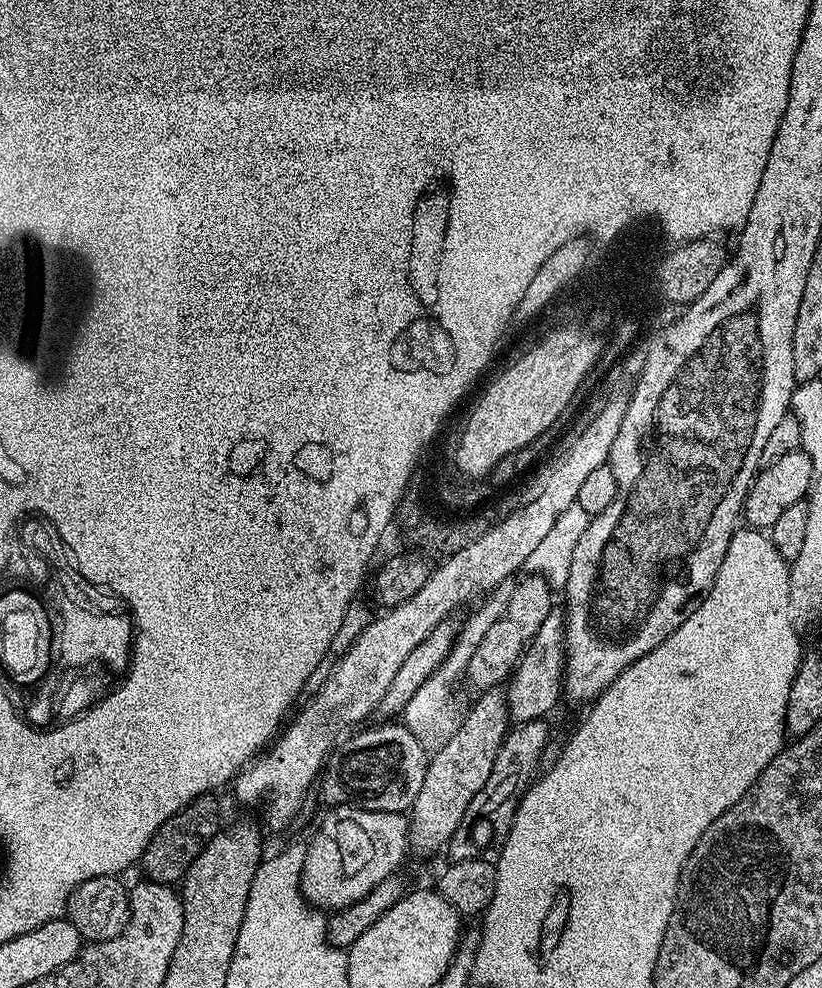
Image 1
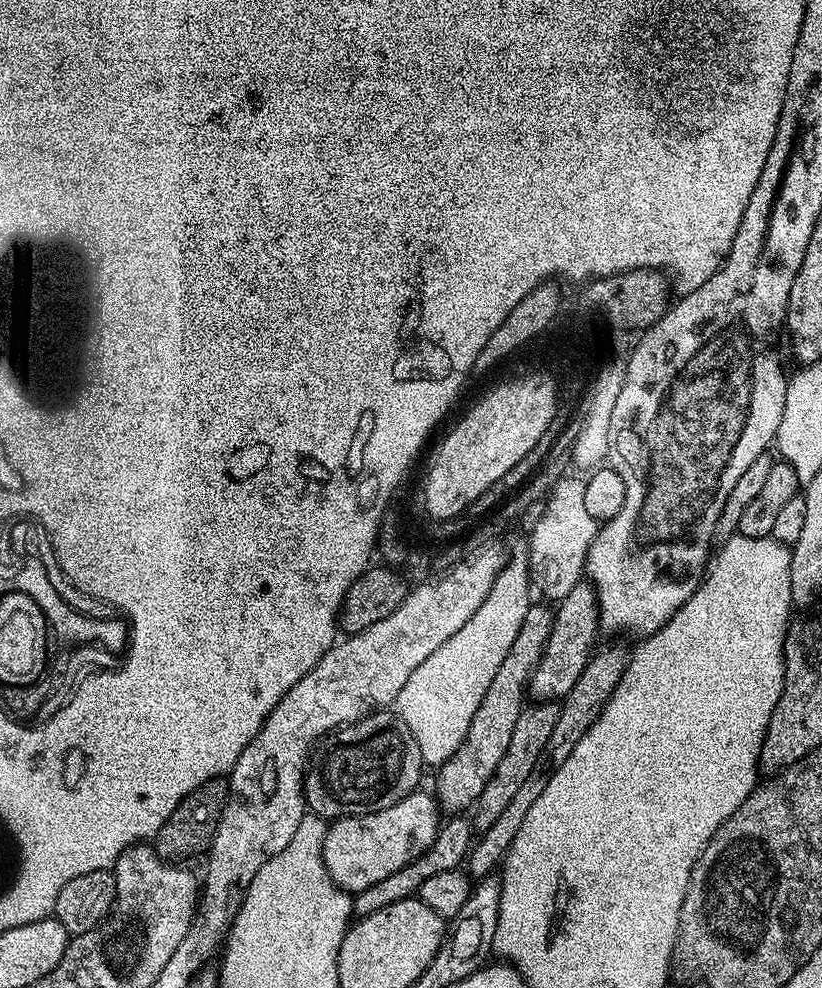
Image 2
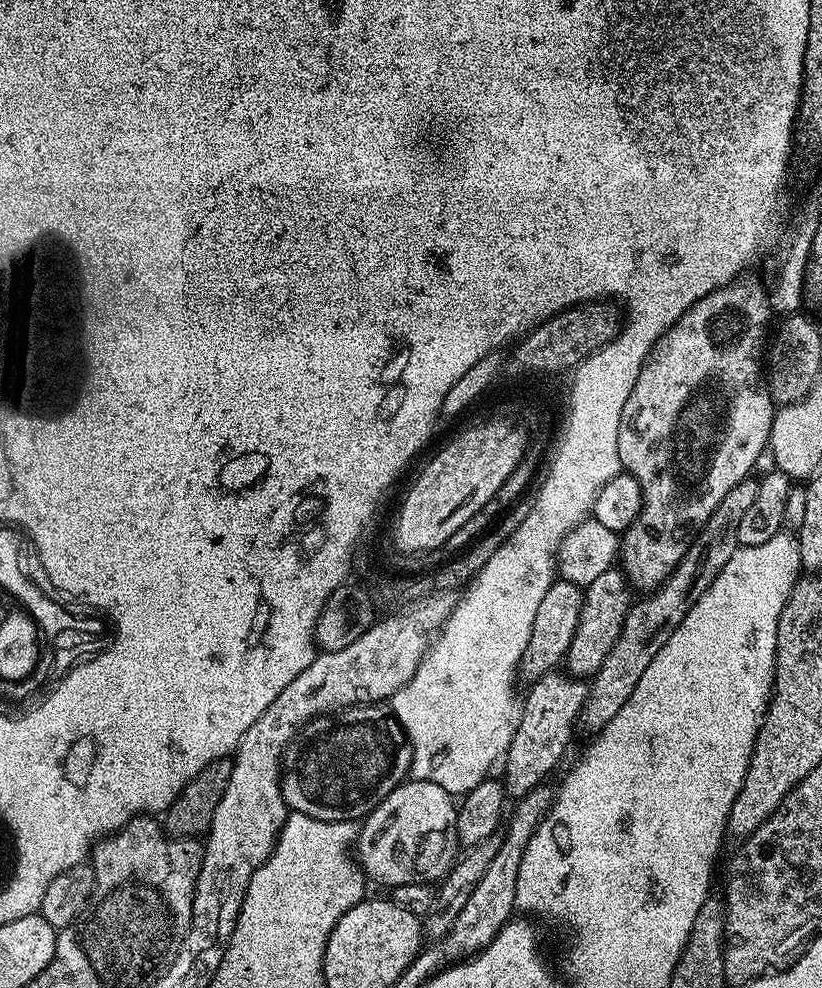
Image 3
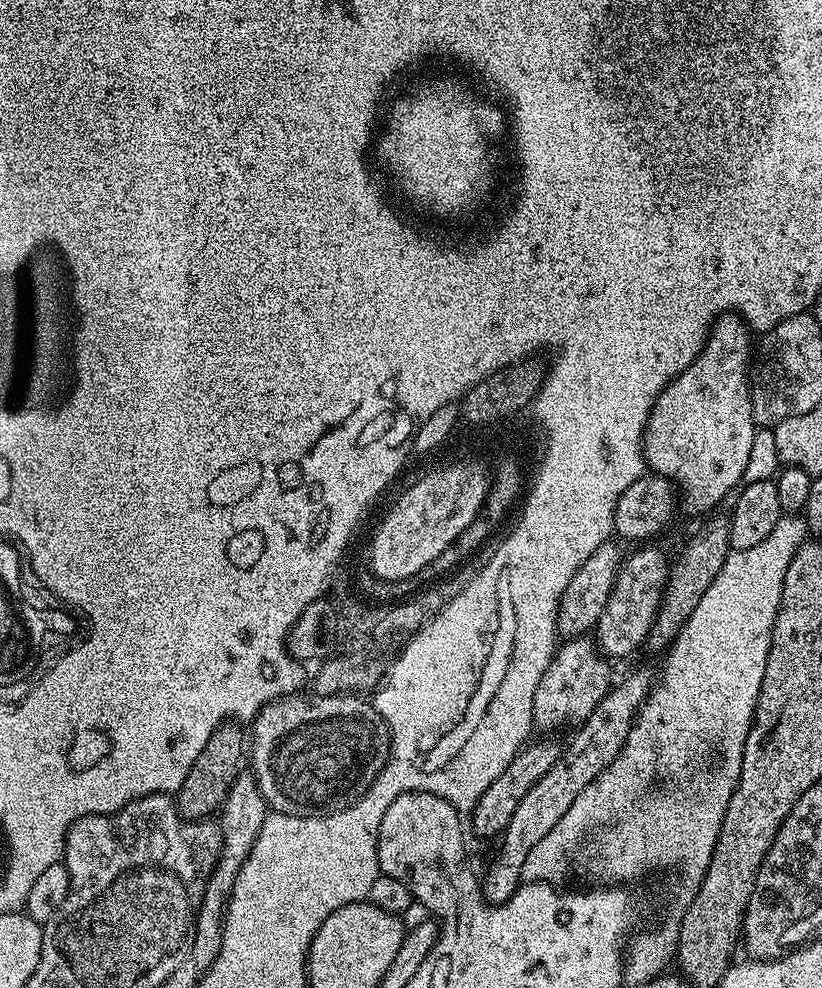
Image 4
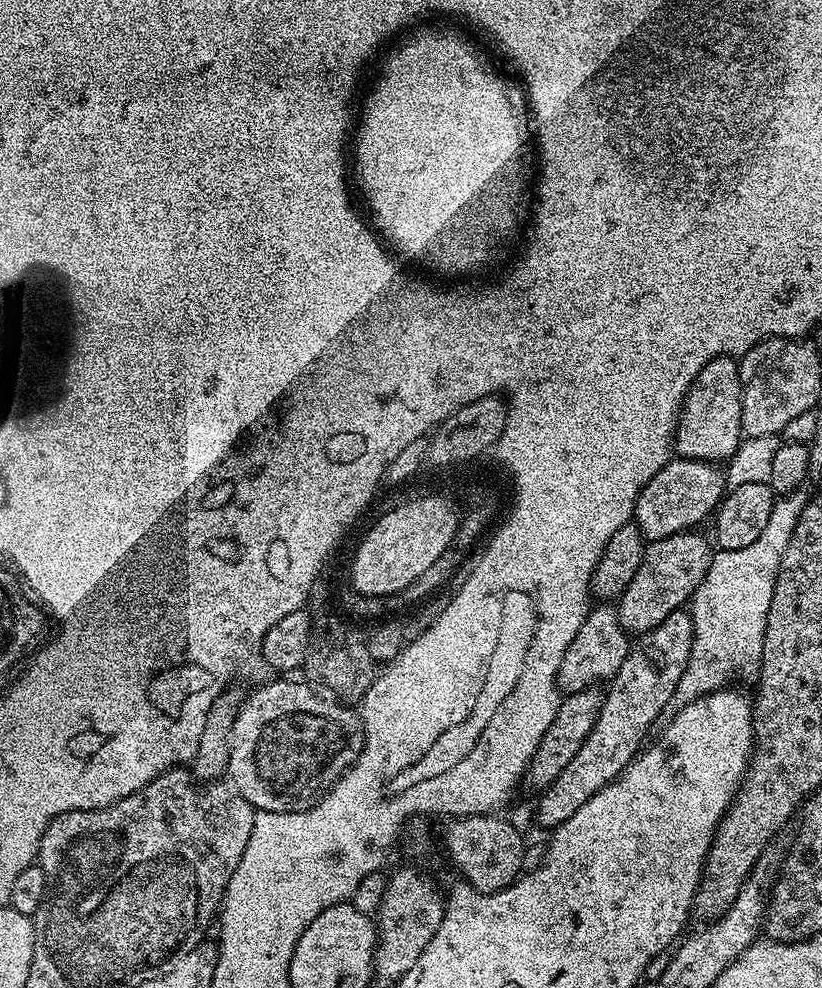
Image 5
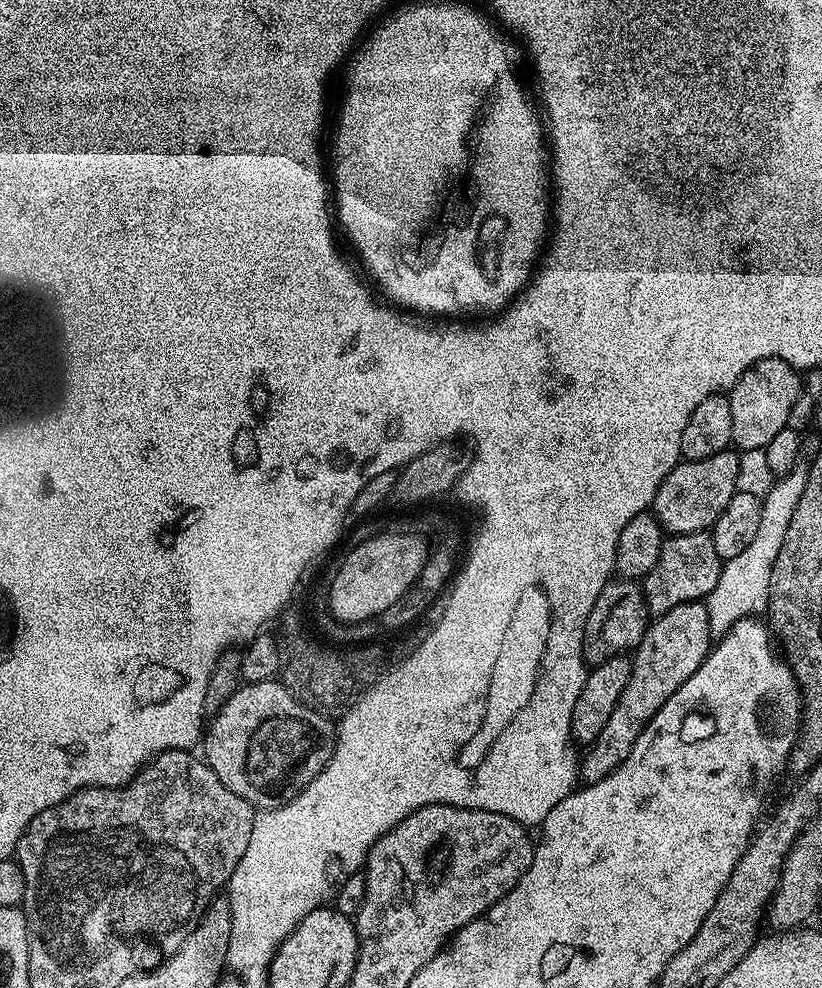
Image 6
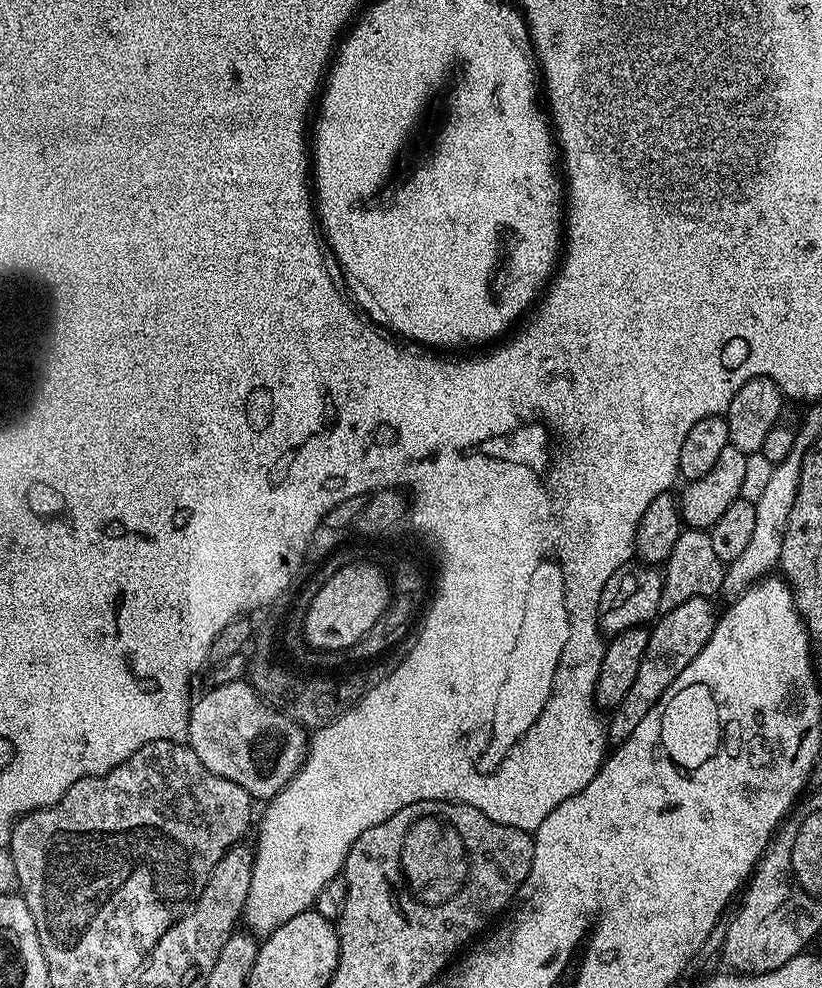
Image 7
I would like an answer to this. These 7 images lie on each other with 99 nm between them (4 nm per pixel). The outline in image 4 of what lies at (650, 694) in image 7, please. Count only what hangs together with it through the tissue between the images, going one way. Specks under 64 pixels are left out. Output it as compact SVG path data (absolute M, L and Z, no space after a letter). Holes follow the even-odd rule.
M632 672L624 681L613 683L607 694L594 706L590 718L586 718L583 724L575 729L569 744L563 745L558 762L530 786L530 790L522 797L522 802L514 810L514 815L510 817L510 826L499 837L500 850L496 854L492 865L488 868L488 873L482 876L482 887L484 897L490 904L501 904L506 902L515 894L517 888L522 883L526 857L530 855L530 850L558 826L558 818L574 806L574 798L598 778L618 758L622 746L632 729L632 723L636 720L636 715L640 712L640 707L644 705L644 700L654 687L653 677L648 677L644 672Z

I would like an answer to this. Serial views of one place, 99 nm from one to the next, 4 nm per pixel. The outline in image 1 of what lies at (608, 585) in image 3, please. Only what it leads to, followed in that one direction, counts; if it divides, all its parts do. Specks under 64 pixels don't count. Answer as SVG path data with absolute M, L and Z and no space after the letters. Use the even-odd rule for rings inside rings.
M554 610L538 626L538 634L525 647L506 684L508 718L513 725L545 719L564 692L564 613Z

